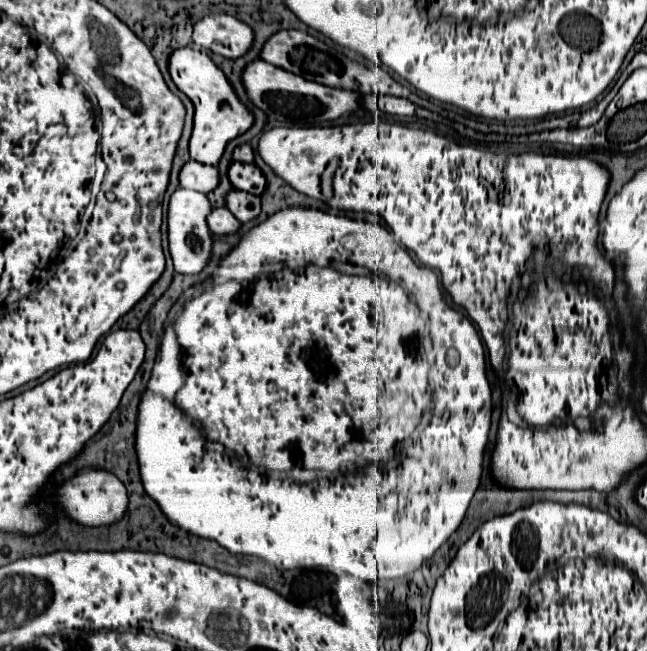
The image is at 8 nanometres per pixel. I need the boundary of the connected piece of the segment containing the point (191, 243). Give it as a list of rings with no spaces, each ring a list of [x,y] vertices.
[[[176,188],[168,206],[168,248],[174,262],[174,270],[180,274],[196,274],[204,268],[210,258],[210,230],[206,226],[206,216],[212,210],[206,194]]]

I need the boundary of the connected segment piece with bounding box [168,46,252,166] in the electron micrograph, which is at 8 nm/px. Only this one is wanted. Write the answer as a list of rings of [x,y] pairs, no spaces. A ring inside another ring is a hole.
[[[178,48],[170,54],[168,60],[168,72],[178,86],[180,92],[184,92],[192,104],[194,104],[194,130],[190,138],[190,158],[216,166],[222,158],[222,152],[226,144],[244,134],[252,126],[252,114],[246,110],[246,106],[236,98],[230,82],[222,74],[222,70],[210,60],[206,52],[194,50],[194,48]]]

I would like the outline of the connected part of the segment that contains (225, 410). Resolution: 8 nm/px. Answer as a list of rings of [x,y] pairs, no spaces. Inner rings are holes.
[[[284,206],[282,210],[270,214],[262,224],[248,230],[240,238],[240,242],[224,258],[220,258],[214,274],[210,276],[210,282],[224,282],[224,284],[214,284],[212,288],[204,290],[202,294],[198,294],[194,298],[192,298],[192,294],[196,292],[199,285],[192,286],[184,291],[170,310],[169,319],[176,319],[174,322],[176,335],[173,329],[168,330],[168,322],[166,322],[158,348],[158,356],[156,356],[156,362],[152,368],[152,376],[148,380],[148,386],[146,386],[140,406],[138,406],[134,448],[136,448],[136,456],[138,456],[142,486],[148,492],[148,496],[160,506],[160,510],[164,512],[164,516],[168,518],[168,522],[172,526],[178,526],[180,530],[190,532],[194,536],[214,540],[232,554],[256,556],[260,560],[276,566],[278,570],[324,568],[330,574],[336,574],[336,572],[354,574],[356,578],[360,578],[364,582],[394,580],[394,578],[402,578],[402,576],[416,572],[422,566],[422,562],[432,558],[432,554],[458,530],[460,522],[464,520],[468,504],[470,504],[476,488],[480,486],[480,478],[482,478],[482,470],[484,470],[484,450],[488,444],[488,434],[490,434],[490,424],[492,424],[492,388],[490,388],[490,382],[486,376],[486,354],[484,354],[480,334],[462,310],[458,310],[446,302],[446,298],[442,294],[442,284],[440,284],[438,272],[414,262],[412,256],[408,254],[408,250],[404,246],[398,246],[394,236],[384,226],[380,226],[376,220],[356,220],[356,218],[330,214],[326,210],[316,210],[316,208]],[[340,262],[362,264],[362,266],[368,266],[370,270],[374,270],[376,274],[384,274],[384,276],[370,276],[370,274],[352,276],[352,274],[338,272],[336,268],[322,268],[322,266],[334,266]],[[264,264],[268,264],[268,272],[272,272],[272,268],[278,268],[282,264],[302,266],[302,268],[298,268],[298,270],[282,268],[280,272],[272,274],[272,280],[270,280],[270,278],[260,278],[264,274]],[[392,280],[400,280],[400,284],[404,284],[404,288],[408,288],[408,292],[412,292],[412,296],[416,296],[416,302],[406,294],[406,290],[398,282],[392,282]],[[418,308],[422,310],[422,314],[428,316],[430,332],[428,332],[426,320],[422,318]],[[179,344],[188,346],[188,356],[184,356],[184,360],[182,360],[184,384],[182,384],[182,374],[180,374],[181,349]],[[172,394],[176,394],[174,404],[172,404]],[[176,406],[186,416],[190,416],[190,420],[196,426],[188,424],[188,420],[184,420],[182,412]],[[200,434],[204,436],[204,440],[210,442],[208,448],[202,448]],[[394,454],[398,454],[398,456],[406,454],[406,458],[400,462],[400,466],[394,462],[394,458],[396,458]],[[244,460],[248,460],[250,466],[246,466]],[[304,462],[306,462],[306,468],[310,468],[310,470],[326,470],[326,472],[340,474],[341,477],[332,481],[323,478],[310,484],[302,484],[290,477],[284,479],[284,482],[268,480],[254,470],[254,468],[264,468],[268,472],[288,472],[296,466],[304,468]]]

